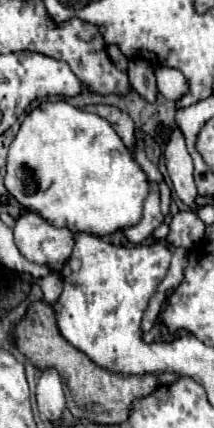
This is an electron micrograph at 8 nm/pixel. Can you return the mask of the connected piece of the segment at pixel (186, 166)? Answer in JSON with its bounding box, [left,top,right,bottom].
[164,128,198,212]

